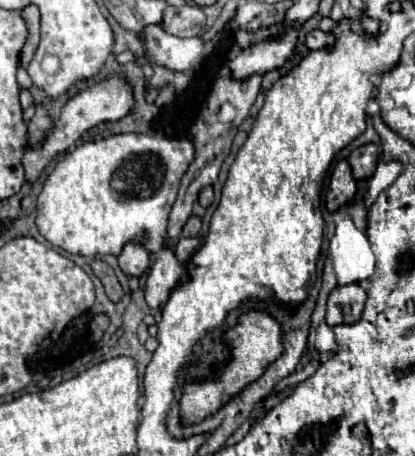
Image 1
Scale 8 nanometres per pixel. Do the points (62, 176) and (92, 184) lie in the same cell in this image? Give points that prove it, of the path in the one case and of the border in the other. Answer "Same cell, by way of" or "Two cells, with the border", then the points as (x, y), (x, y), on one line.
Same cell, by way of (82, 162)

